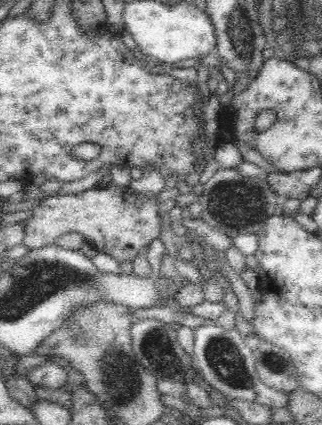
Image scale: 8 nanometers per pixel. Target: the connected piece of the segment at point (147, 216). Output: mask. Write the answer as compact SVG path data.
M110 185L105 188L92 188L81 191L74 195L55 193L42 199L36 206L32 207L32 216L25 220L25 236L23 245L28 251L48 248L56 245L56 240L64 234L80 234L85 241L91 245L96 252L104 252L113 256L118 263L134 260L135 256L144 251L149 245L159 238L161 232L161 218L159 218L159 202L154 196L138 196L132 193L130 187Z

